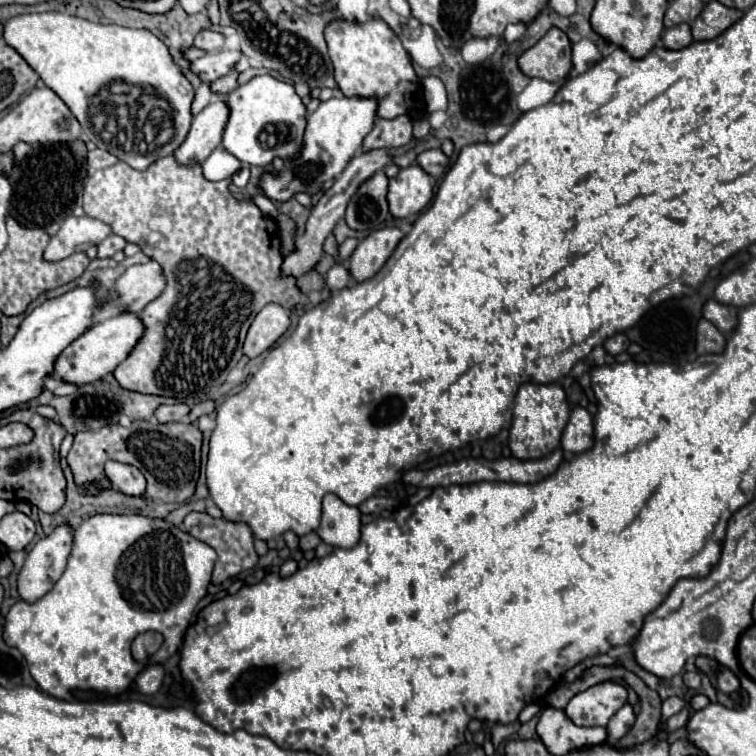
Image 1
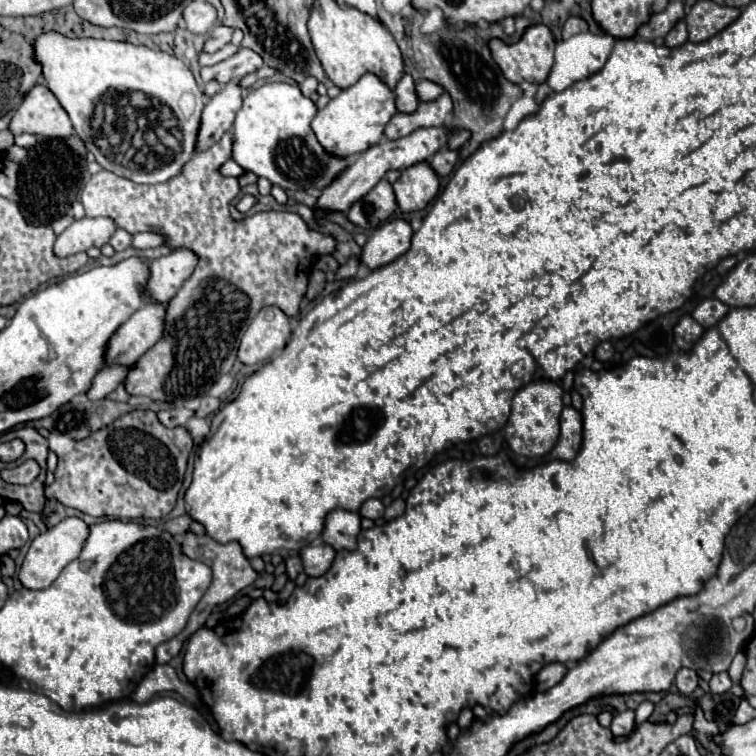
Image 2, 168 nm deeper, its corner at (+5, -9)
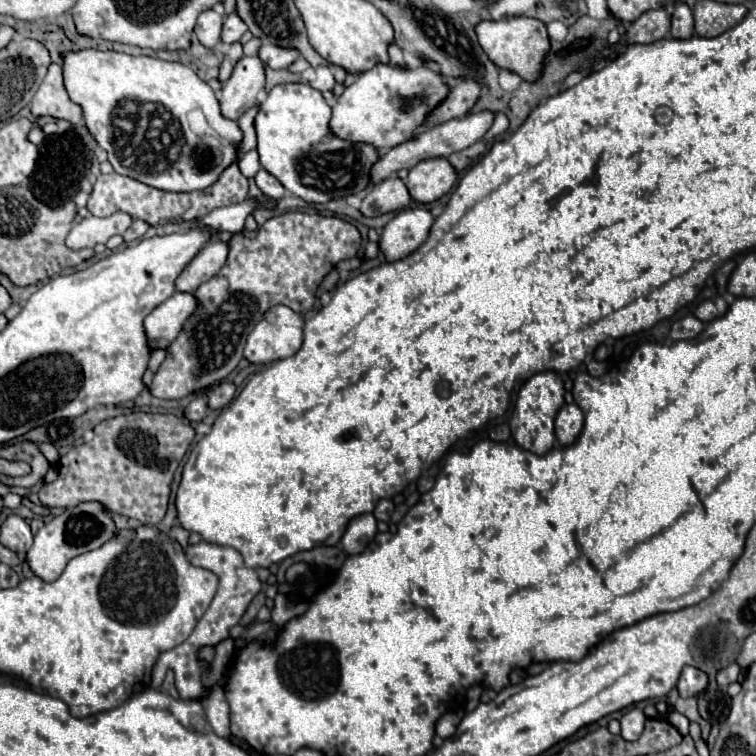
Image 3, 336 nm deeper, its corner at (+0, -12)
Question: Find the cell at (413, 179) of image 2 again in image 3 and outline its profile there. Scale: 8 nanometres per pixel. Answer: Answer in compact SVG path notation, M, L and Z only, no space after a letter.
M431 158L419 162L409 170L407 190L419 204L429 204L445 196L457 180L457 172L445 158Z

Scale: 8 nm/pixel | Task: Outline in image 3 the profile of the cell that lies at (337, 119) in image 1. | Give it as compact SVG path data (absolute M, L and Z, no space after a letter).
M377 64L375 68L363 72L337 98L329 128L341 140L371 144L377 150L385 152L409 140L411 134L421 126L423 118L447 96L447 92L449 88L443 84L441 74L427 68L427 64L415 70Z

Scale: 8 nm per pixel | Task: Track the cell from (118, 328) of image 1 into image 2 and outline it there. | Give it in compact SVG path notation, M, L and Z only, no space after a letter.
M146 303L138 309L110 339L110 349L106 351L106 361L118 365L136 363L152 345L156 345L164 335L166 323L166 303Z

